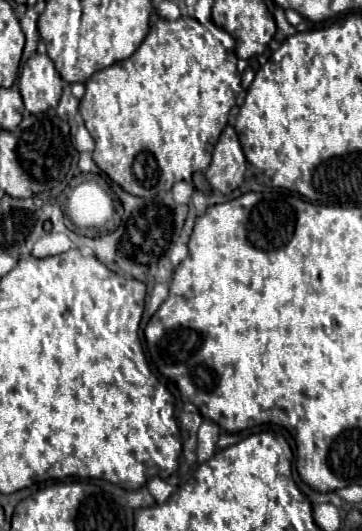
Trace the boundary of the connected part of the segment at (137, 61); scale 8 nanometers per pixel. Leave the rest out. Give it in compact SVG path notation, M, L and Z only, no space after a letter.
M179 18L179 20L159 20L157 24L151 26L149 34L145 36L145 40L141 42L141 46L137 48L137 52L133 52L127 60L121 60L109 68L103 68L99 72L95 72L87 82L85 82L85 96L81 98L81 106L79 112L85 120L85 126L89 130L89 134L95 140L95 150L93 150L93 160L95 164L115 182L119 184L125 192L133 194L133 196L141 196L141 198L149 198L149 196L157 196L159 192L167 192L171 190L171 186L179 180L191 182L193 172L203 172L209 162L211 162L211 152L213 146L217 144L219 134L223 132L223 128L227 126L227 118L229 118L229 110L235 106L237 94L241 92L241 76L237 72L237 56L235 56L235 40L212 21L205 24L197 22L195 18Z

